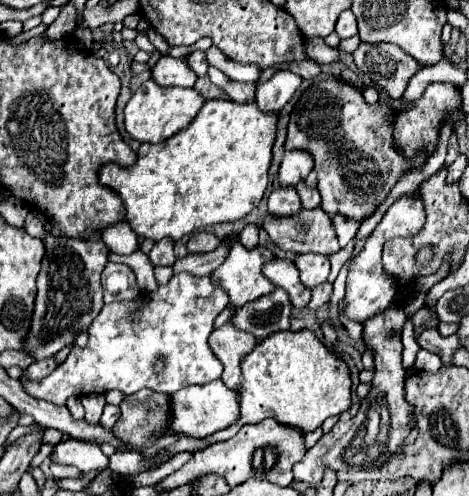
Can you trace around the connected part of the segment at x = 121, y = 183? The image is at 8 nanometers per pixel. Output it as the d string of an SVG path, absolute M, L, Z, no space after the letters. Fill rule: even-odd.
M206 100L188 128L160 144L142 144L138 162L130 168L106 164L100 172L100 184L116 190L126 206L126 222L140 238L180 240L196 228L220 222L240 220L250 214L264 196L268 186L268 170L272 164L272 148L278 134L280 112L262 112L256 102L240 104L234 100Z

